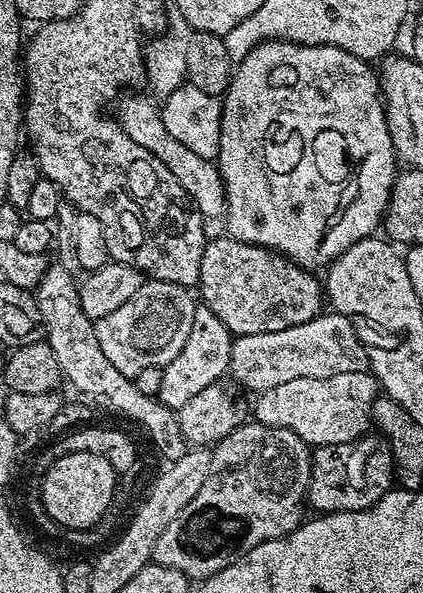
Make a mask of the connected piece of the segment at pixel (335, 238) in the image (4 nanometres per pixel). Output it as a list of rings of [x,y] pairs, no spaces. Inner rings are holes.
[[[259,41],[254,44],[255,47],[243,60],[238,60],[237,66],[234,68],[231,83],[227,86],[227,94],[222,96],[222,119],[220,121],[220,147],[217,158],[217,166],[219,169],[219,176],[223,179],[223,188],[227,194],[227,214],[225,216],[225,224],[227,223],[226,234],[232,239],[241,241],[242,243],[251,243],[254,247],[266,247],[269,251],[274,251],[291,262],[298,264],[304,269],[316,269],[315,267],[326,268],[332,261],[344,256],[356,243],[360,243],[362,239],[370,239],[380,230],[381,224],[384,222],[384,216],[388,211],[388,204],[391,201],[392,192],[395,189],[395,182],[397,178],[397,168],[395,169],[395,157],[397,161],[397,149],[395,153],[395,143],[391,140],[391,131],[387,128],[387,115],[383,112],[383,105],[385,99],[380,92],[380,77],[377,74],[376,68],[372,66],[368,60],[349,53],[344,47],[332,47],[330,45],[312,45],[309,43],[288,43],[286,41]],[[319,174],[331,174],[332,179],[315,179]],[[347,179],[352,183],[351,200],[347,203]]]

